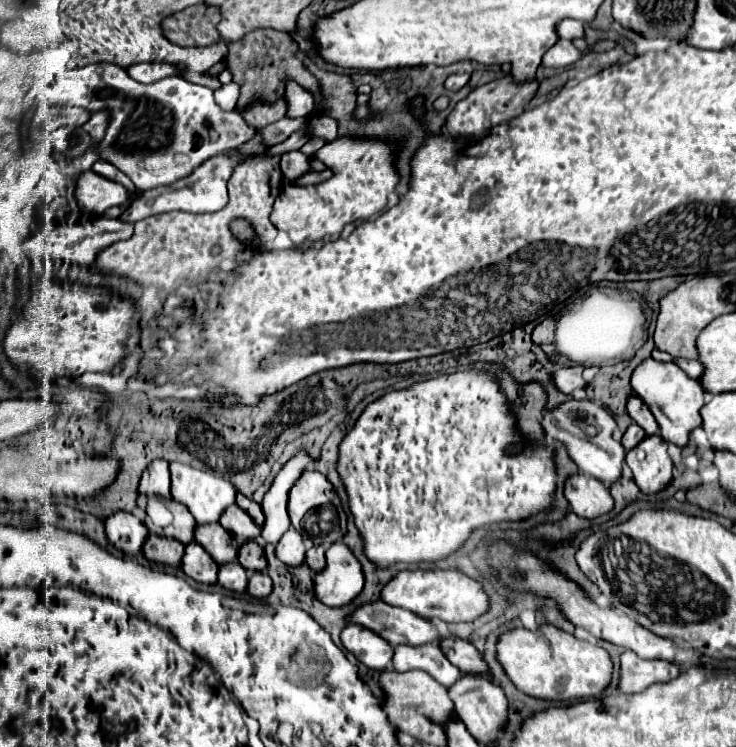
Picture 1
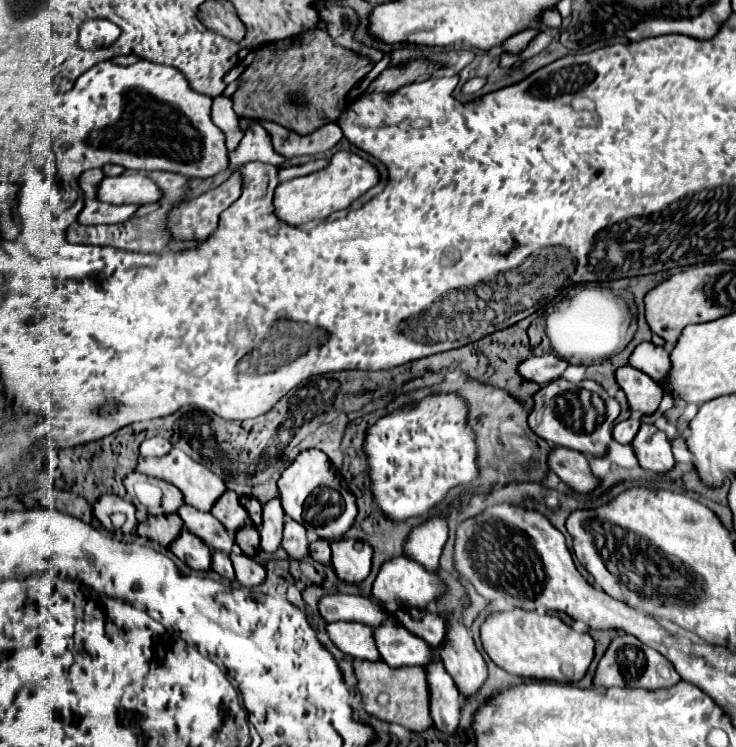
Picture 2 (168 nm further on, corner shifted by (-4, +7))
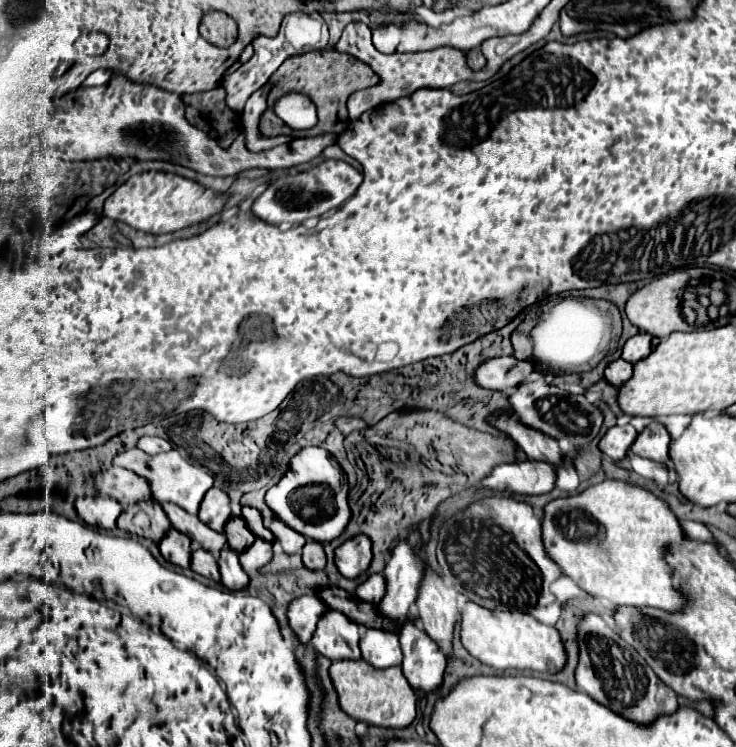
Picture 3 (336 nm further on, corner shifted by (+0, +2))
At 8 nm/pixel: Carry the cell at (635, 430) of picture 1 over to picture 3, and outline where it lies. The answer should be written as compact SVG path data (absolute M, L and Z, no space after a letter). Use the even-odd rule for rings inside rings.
M628 423L628 425L624 425L624 427L612 427L612 429L608 429L608 433L602 437L602 441L600 441L600 451L604 453L604 455L608 455L610 459L614 459L614 461L620 461L620 459L624 459L626 457L626 453L628 453L628 449L630 449L630 445L634 443L634 439L636 439L636 429Z

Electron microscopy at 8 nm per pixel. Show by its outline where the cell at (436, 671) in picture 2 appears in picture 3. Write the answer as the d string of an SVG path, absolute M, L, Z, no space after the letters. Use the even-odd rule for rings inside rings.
M406 619L400 627L400 645L404 651L402 669L408 683L416 691L436 691L442 685L446 657L436 649L436 643L416 625L414 619Z

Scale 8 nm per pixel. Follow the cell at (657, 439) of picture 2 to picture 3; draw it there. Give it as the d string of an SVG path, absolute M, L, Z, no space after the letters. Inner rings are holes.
M652 421L632 443L632 453L650 461L666 463L668 461L670 435L658 421Z

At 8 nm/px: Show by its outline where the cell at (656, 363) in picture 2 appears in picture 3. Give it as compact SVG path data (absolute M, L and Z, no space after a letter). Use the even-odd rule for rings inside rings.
M638 333L634 337L630 337L622 349L622 359L628 363L638 363L642 359L648 357L648 353L652 353L652 345L650 345L650 335L646 333Z

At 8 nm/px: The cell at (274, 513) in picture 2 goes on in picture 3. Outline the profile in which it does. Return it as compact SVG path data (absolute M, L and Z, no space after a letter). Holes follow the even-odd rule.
M256 539L254 545L250 545L244 553L240 553L240 563L244 565L244 571L248 575L254 575L258 569L262 569L266 563L270 563L274 557L274 543Z

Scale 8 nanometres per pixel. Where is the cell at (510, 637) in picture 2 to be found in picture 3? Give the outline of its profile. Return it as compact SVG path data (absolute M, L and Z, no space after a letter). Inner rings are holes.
M470 603L462 613L462 643L472 657L494 669L530 669L538 673L560 673L568 653L560 633L520 611L490 611Z

